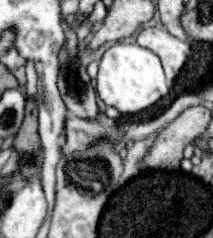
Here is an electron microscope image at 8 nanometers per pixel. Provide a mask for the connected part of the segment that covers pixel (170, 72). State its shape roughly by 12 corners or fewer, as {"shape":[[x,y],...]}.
{"shape":[[162,27],[138,33],[138,45],[154,51],[172,83],[192,49]]}

